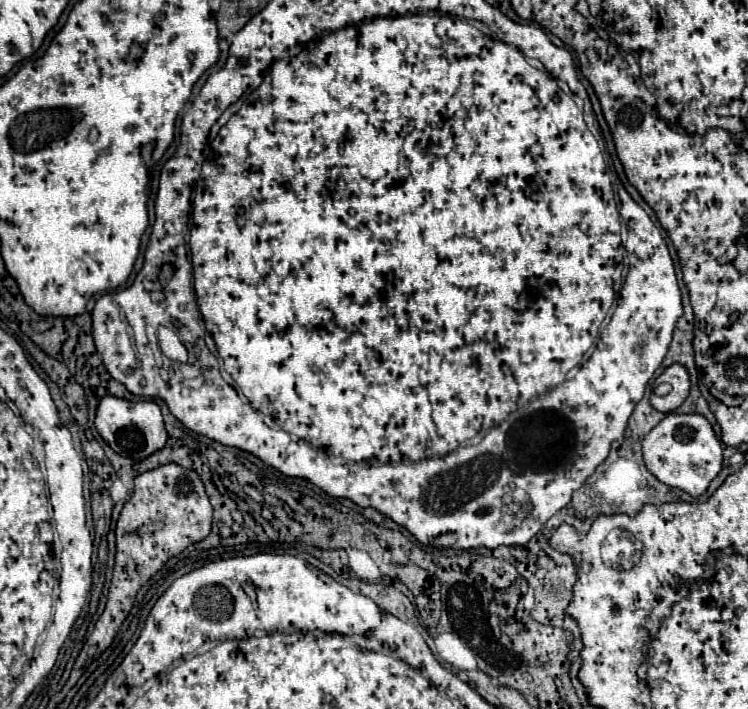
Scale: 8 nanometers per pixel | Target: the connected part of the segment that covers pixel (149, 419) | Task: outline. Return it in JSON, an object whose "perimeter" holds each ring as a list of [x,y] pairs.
{"perimeter":[[[103,396],[99,406],[97,406],[95,426],[101,434],[101,438],[117,454],[133,458],[133,460],[145,460],[153,452],[161,450],[167,442],[167,432],[165,432],[165,426],[163,426],[163,414],[161,414],[161,408],[153,400],[129,402],[125,398]]]}

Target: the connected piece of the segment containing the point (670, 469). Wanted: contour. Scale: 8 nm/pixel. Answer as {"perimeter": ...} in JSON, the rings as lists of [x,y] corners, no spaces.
{"perimeter":[[[665,414],[665,418],[645,436],[643,458],[647,470],[655,478],[691,496],[703,494],[723,466],[721,442],[717,440],[709,420],[701,414]]]}

